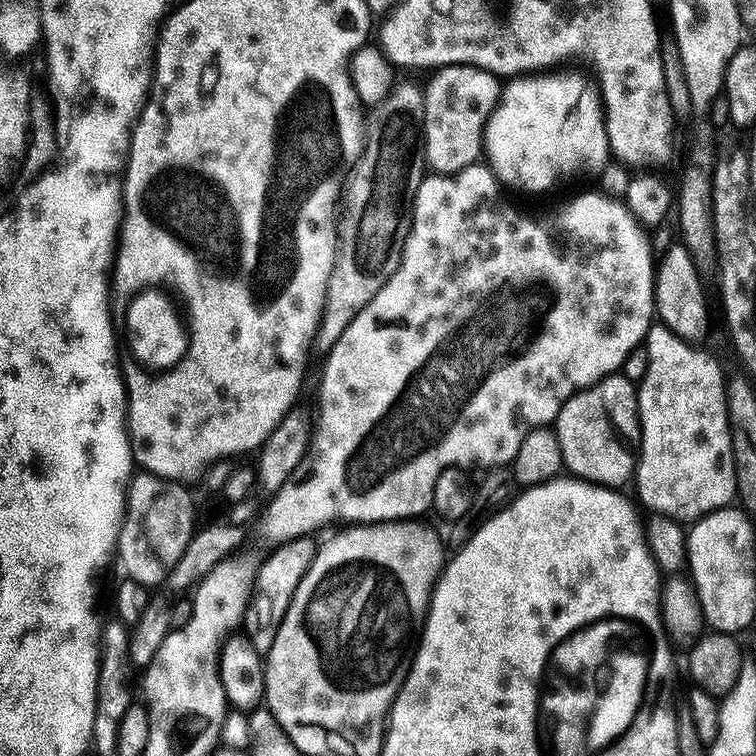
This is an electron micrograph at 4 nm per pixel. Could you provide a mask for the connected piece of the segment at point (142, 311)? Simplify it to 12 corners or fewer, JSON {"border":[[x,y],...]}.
{"border":[[160,288],[127,303],[126,330],[139,365],[176,368],[190,336]]}

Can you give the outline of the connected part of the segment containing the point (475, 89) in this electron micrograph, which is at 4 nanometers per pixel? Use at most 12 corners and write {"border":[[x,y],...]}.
{"border":[[470,64],[431,73],[424,158],[436,174],[477,163],[502,84]]}

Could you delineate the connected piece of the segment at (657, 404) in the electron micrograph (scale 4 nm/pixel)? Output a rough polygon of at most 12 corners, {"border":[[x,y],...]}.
{"border":[[653,323],[634,485],[695,522],[737,499],[726,372]]}

